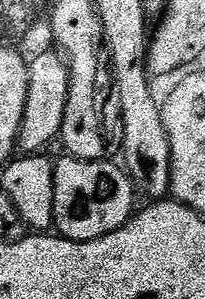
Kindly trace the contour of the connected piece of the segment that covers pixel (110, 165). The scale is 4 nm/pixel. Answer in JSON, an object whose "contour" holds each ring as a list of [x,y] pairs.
{"contour":[[[67,154],[61,157],[54,164],[54,228],[59,235],[65,240],[93,240],[118,230],[127,220],[132,219],[138,193],[131,176],[119,163],[112,160],[75,160]]]}

